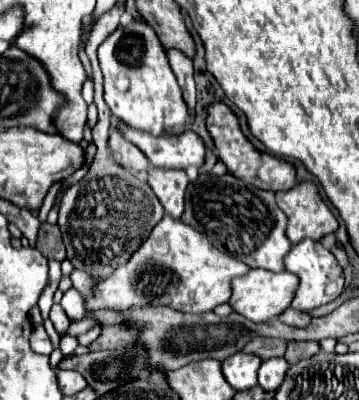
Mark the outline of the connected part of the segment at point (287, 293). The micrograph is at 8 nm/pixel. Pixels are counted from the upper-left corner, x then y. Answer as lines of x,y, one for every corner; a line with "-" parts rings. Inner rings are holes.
250,270
248,276
232,280
232,298
228,300
234,312
242,314
252,322
266,322
278,318
294,300
300,280
292,272
268,272
268,270

